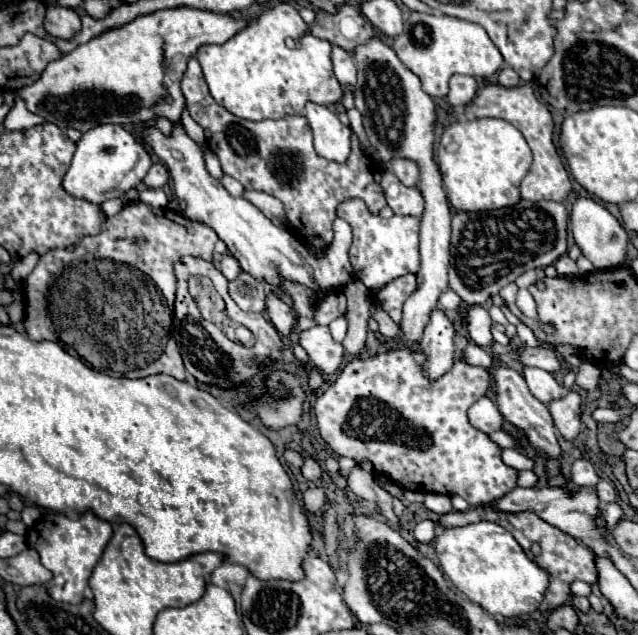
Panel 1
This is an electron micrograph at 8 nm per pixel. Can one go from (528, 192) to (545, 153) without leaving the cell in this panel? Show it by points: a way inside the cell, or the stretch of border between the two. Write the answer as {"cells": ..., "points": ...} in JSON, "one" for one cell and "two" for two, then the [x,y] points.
{"cells":"one","points":[[539,170]]}

